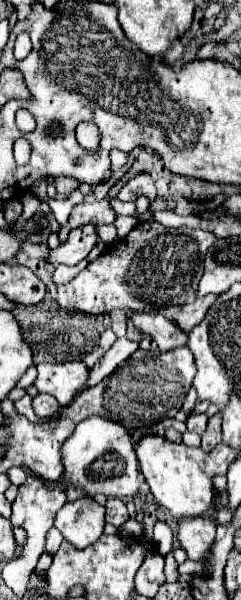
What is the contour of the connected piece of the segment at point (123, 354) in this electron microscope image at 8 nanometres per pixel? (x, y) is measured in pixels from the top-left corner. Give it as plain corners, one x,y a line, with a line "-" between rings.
128,337
118,339
118,341
102,355
102,359
90,369
88,387
90,387
90,385
96,385
96,383
100,383
104,377
108,377
122,361
126,361
134,351
138,351
138,347
140,347
138,341
132,341
132,339
128,339

